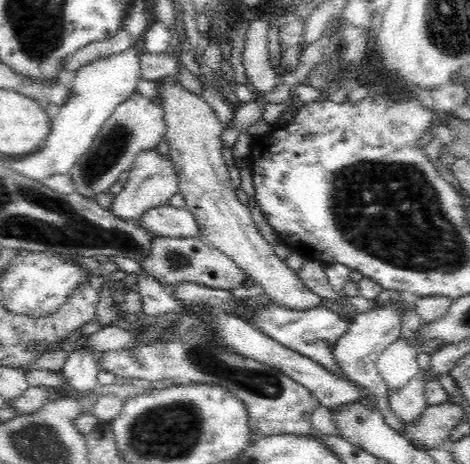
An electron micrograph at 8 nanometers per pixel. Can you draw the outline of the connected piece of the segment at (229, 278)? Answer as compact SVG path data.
M154 237L149 256L142 259L139 264L145 274L153 276L167 289L181 283L198 283L212 289L228 291L248 285L245 272L229 256L212 247L203 237Z

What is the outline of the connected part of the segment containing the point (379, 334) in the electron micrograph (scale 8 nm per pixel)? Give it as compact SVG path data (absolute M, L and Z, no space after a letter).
M399 302L380 304L368 312L358 313L348 325L348 330L336 341L333 348L333 360L349 380L362 385L374 395L374 406L382 413L386 424L403 435L405 423L396 416L388 402L388 387L384 378L380 376L376 360L389 344L401 337L401 312L403 306Z

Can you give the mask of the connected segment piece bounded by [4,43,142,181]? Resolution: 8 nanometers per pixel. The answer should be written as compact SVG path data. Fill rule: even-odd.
M134 43L121 53L95 60L80 68L72 80L68 98L59 111L53 113L47 139L43 140L36 151L22 156L22 160L4 163L18 173L39 181L53 174L67 174L76 161L90 150L95 136L116 106L136 90L142 79L140 55Z

